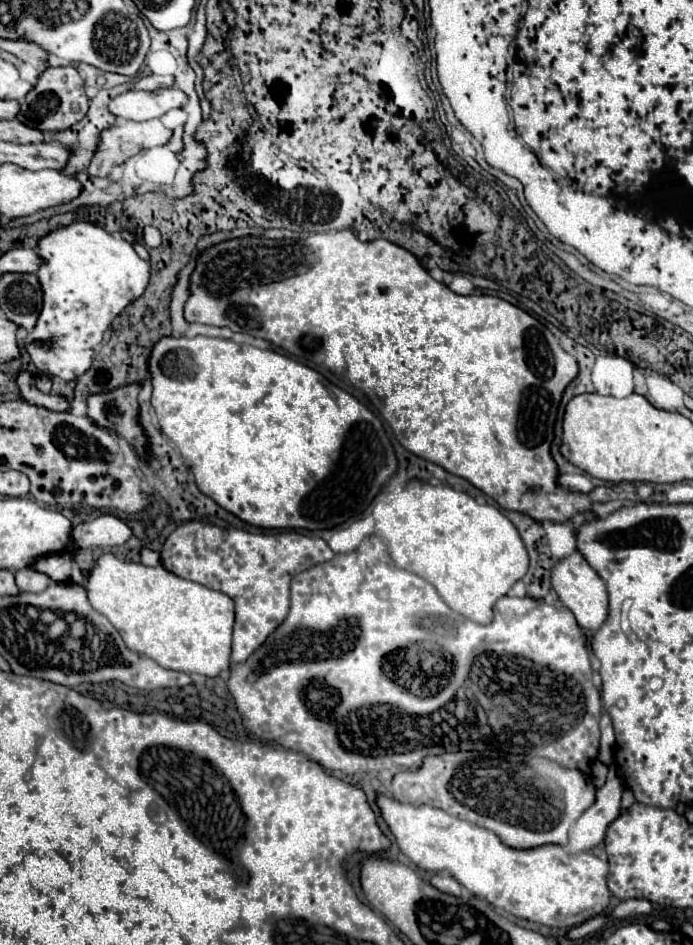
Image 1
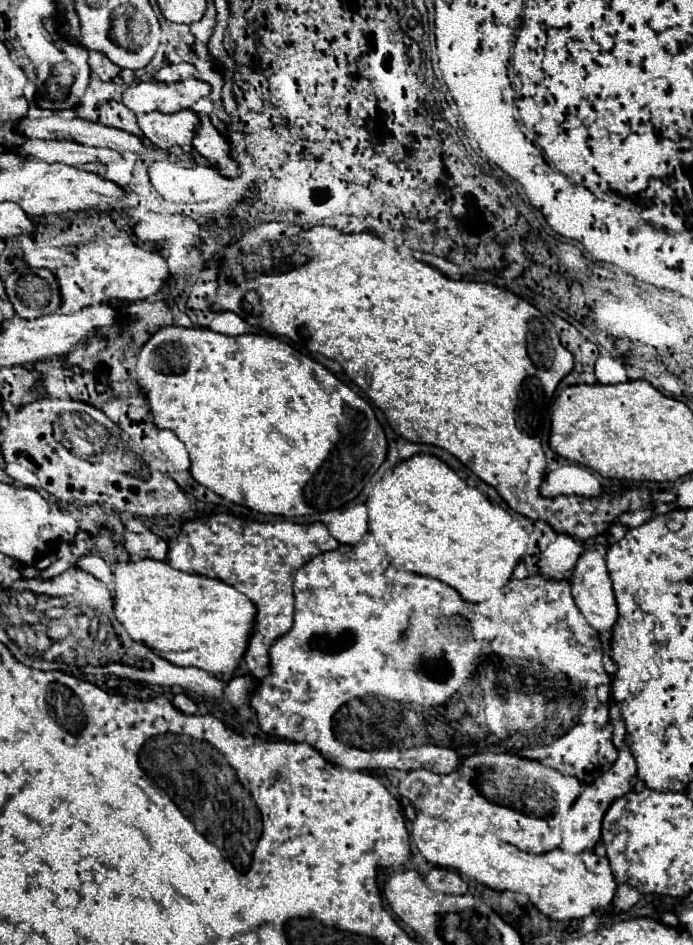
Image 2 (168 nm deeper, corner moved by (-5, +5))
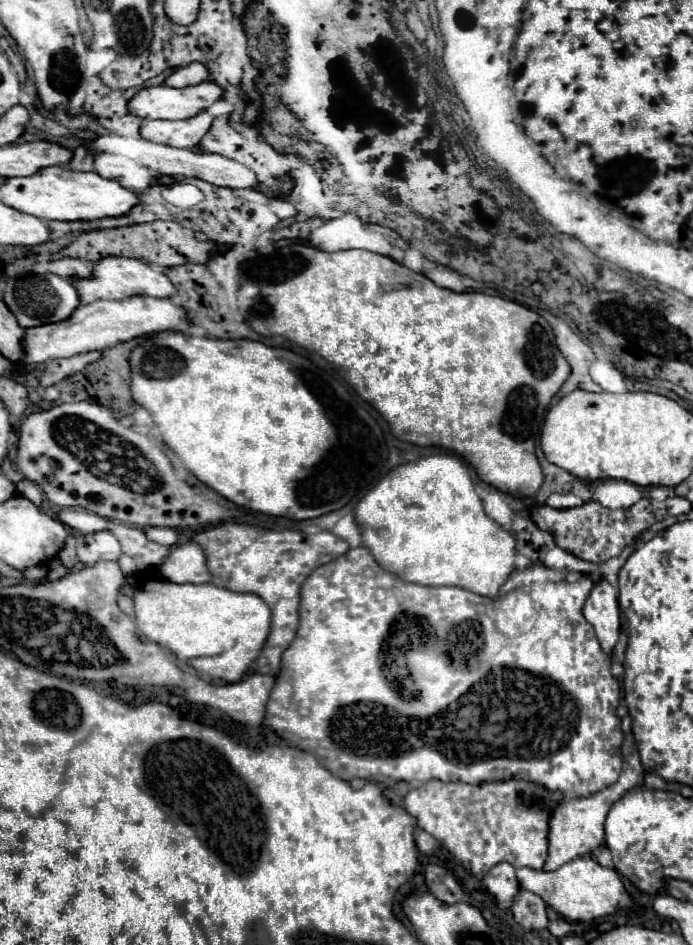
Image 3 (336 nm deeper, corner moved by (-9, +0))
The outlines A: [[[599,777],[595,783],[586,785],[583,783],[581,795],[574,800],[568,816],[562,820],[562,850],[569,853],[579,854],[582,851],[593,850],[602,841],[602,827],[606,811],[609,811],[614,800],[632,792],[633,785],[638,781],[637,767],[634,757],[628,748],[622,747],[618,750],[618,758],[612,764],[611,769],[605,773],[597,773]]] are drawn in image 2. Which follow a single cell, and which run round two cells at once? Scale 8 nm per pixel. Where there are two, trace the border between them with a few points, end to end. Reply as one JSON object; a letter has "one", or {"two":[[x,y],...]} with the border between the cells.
{"A":"one"}

